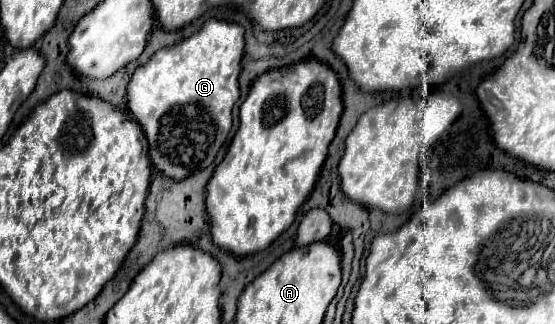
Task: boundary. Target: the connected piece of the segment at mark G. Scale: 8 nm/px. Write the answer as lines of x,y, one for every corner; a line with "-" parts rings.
207,20
199,32
187,40
159,50
153,58
135,70
127,84
127,110
141,124
149,142
153,166
167,178
183,180
193,172
205,170
213,160
233,126
233,106
239,100
239,74
243,58
243,28
235,22

